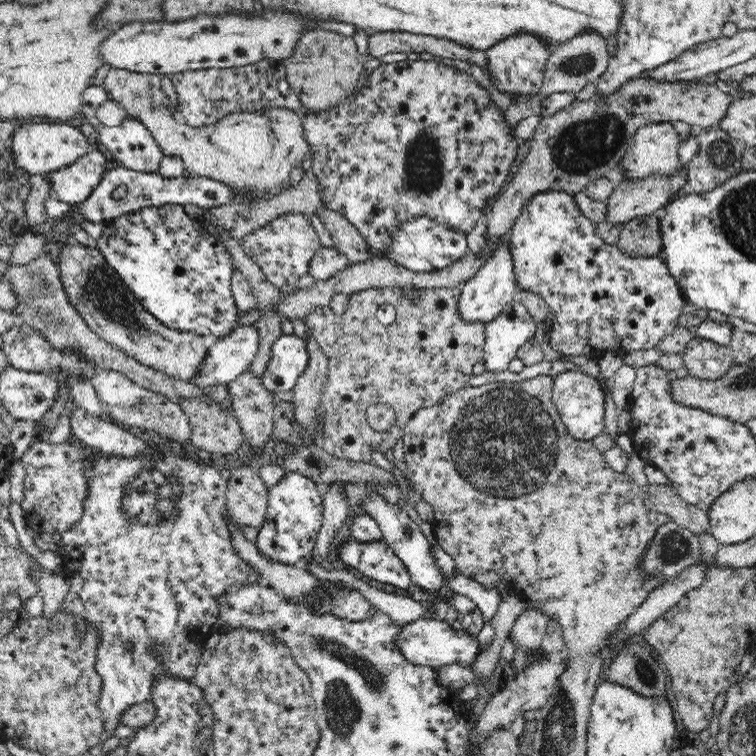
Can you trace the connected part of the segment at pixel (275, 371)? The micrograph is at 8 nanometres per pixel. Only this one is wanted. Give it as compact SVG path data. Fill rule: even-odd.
M283 334L272 344L270 360L261 376L262 384L274 394L292 390L307 364L308 351L304 338Z

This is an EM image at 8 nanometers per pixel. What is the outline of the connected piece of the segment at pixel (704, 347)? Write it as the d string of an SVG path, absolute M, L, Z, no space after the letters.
M696 336L684 350L688 374L702 380L721 379L735 365L733 350Z

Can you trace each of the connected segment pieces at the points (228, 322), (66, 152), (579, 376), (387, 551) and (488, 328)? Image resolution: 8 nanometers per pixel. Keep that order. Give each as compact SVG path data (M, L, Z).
M184 205L150 206L123 214L103 226L97 240L98 249L124 286L143 304L150 314L169 328L186 333L224 338L237 328L238 307L231 291L235 265L220 238L215 238L184 211Z
M21 124L16 126L8 141L9 154L14 158L14 164L29 175L42 175L54 172L59 168L76 162L78 158L90 152L92 146L88 144L86 136L77 127L68 124Z
M569 371L553 377L553 404L569 433L580 440L592 440L605 430L604 391L600 381L582 371Z
M350 541L340 550L340 560L356 568L369 579L403 590L411 586L410 573L384 541Z
M509 302L494 320L485 324L485 371L506 370L517 357L518 348L538 331L536 325L523 304Z

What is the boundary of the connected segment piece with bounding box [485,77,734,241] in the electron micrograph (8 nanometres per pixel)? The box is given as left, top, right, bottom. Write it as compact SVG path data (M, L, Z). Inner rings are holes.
M642 77L633 79L606 98L594 95L588 102L574 101L572 105L556 112L554 116L542 119L536 127L532 142L530 142L530 150L521 161L518 172L505 186L504 192L497 196L493 202L493 209L485 216L486 237L493 241L498 237L508 235L522 209L536 193L566 192L574 195L583 192L594 180L604 177L609 170L614 170L625 156L626 150L630 148L630 142L632 142L638 127L650 123L682 121L690 124L696 130L718 128L720 122L728 116L728 110L733 102L734 100L718 89L716 85L701 86L696 81L682 82L682 84L661 84L654 80L645 80Z

